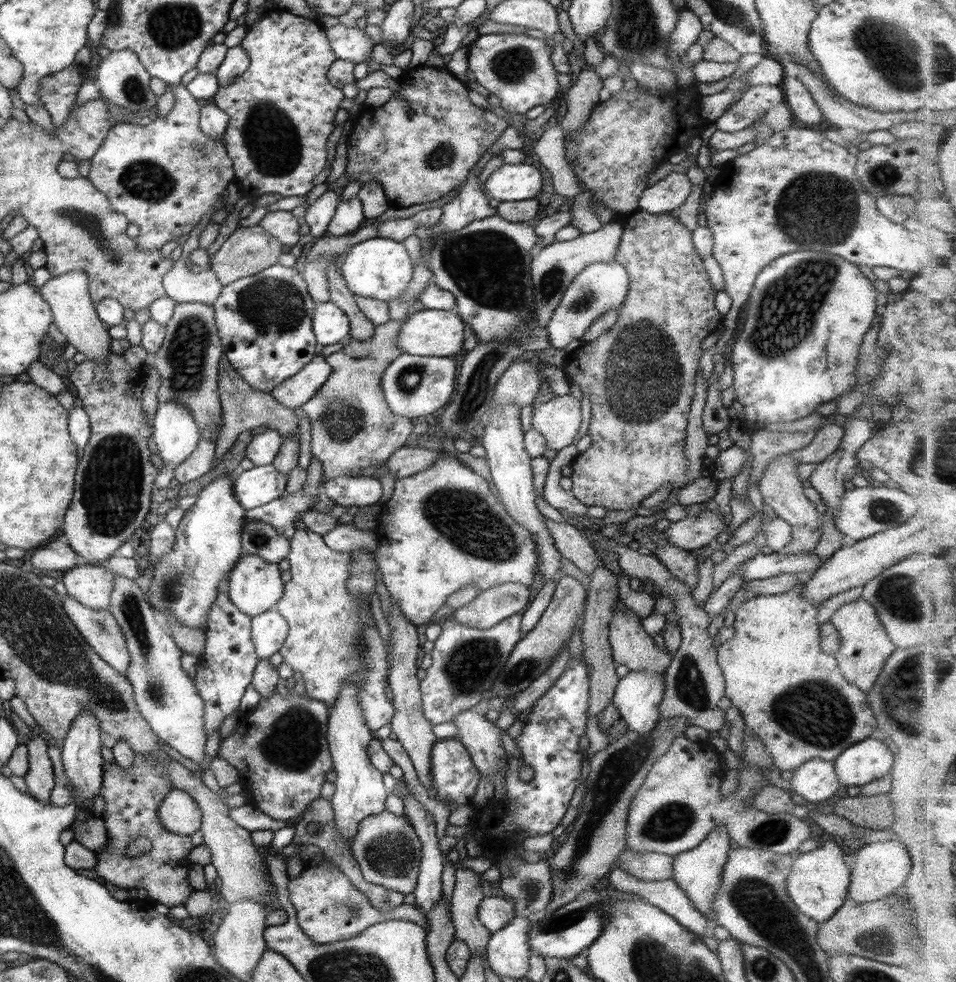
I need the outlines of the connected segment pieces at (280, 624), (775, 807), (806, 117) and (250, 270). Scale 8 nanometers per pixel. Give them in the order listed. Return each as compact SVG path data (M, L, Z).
M276 609L268 610L251 618L252 638L257 655L269 659L276 654L288 637L288 622L278 614Z
M776 785L765 786L754 797L753 808L765 812L766 814L776 814L779 812L790 813L792 816L805 819L809 811L806 806L796 805L788 790L781 789Z
M786 77L782 81L781 87L785 102L796 123L812 128L812 125L818 125L824 121L821 109L800 80Z
M258 224L251 227L238 226L211 259L210 270L214 271L223 286L226 286L239 278L253 275L276 264L282 254L282 246L283 244L275 236Z

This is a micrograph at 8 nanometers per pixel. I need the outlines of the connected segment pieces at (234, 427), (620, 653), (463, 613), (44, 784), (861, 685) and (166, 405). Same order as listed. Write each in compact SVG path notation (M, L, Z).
M223 356L219 366L218 392L223 410L223 428L220 430L220 436L216 441L216 456L213 462L213 468L219 463L220 459L228 450L236 437L242 432L250 431L258 426L266 426L270 430L277 430L284 438L289 434L295 434L300 441L300 432L298 419L293 409L282 406L274 400L271 393L258 391L252 388L239 374L238 371L228 362L226 356Z
M616 614L609 625L609 643L613 660L627 666L630 671L644 669L651 673L664 673L671 661L671 653L664 647L656 647L654 639L644 631L641 620L634 614Z
M516 582L498 584L481 592L466 606L457 608L451 617L468 628L493 628L506 618L524 612L531 602L530 593L531 588Z
M42 736L26 740L24 744L29 752L29 771L24 777L28 791L42 804L50 803L51 790L57 781L48 752L50 744Z
M861 598L843 604L834 612L829 622L841 636L840 650L834 656L838 661L839 669L849 684L868 694L876 684L888 657L897 649L880 622L874 605Z
M167 400L159 403L153 418L153 438L157 444L158 454L165 462L165 466L159 467L159 473L155 480L155 488L169 488L173 478L173 470L183 460L186 460L195 450L202 438L199 426L191 415L191 410L175 400Z

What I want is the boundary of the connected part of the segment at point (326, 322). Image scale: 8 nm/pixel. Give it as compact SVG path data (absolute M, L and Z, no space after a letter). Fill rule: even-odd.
M331 300L317 302L312 317L312 328L317 343L325 347L348 339L350 321L344 311Z

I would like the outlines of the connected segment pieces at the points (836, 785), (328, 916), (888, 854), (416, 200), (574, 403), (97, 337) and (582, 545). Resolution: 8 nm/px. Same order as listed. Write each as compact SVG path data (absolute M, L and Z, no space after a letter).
M810 759L793 770L791 789L808 802L822 802L841 787L833 761Z
M324 858L318 865L305 866L302 873L287 884L289 901L295 908L299 927L318 944L328 944L358 936L370 925L387 920L409 920L427 930L425 914L414 905L402 903L391 911L379 911L370 899L337 867Z
M897 839L864 844L857 852L854 869L851 870L848 897L857 903L890 897L897 889L902 889L911 873L912 865L909 850Z
M423 64L408 69L399 84L398 96L393 95L384 106L378 108L365 106L358 114L347 140L345 173L349 182L359 180L362 185L379 182L392 206L409 208L445 198L448 192L461 185L479 158L500 139L509 124L492 111L474 106L468 97L468 86L454 78L446 68Z
M554 397L533 411L532 429L547 440L547 448L560 450L574 444L582 426L581 397Z
M83 270L65 272L51 278L38 289L42 298L50 305L54 322L60 332L68 339L68 344L86 356L87 360L104 363L112 354L108 329L98 318L97 310L89 293L89 274Z
M543 516L551 536L555 540L555 548L574 566L580 568L586 577L590 578L592 572L600 565L606 567L606 562L600 557L600 553L592 547L591 540L574 525L568 523L556 523Z

